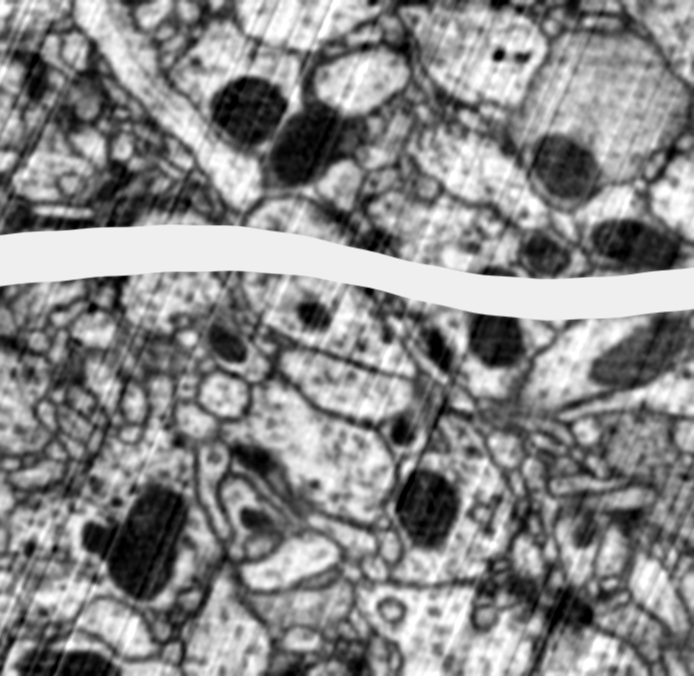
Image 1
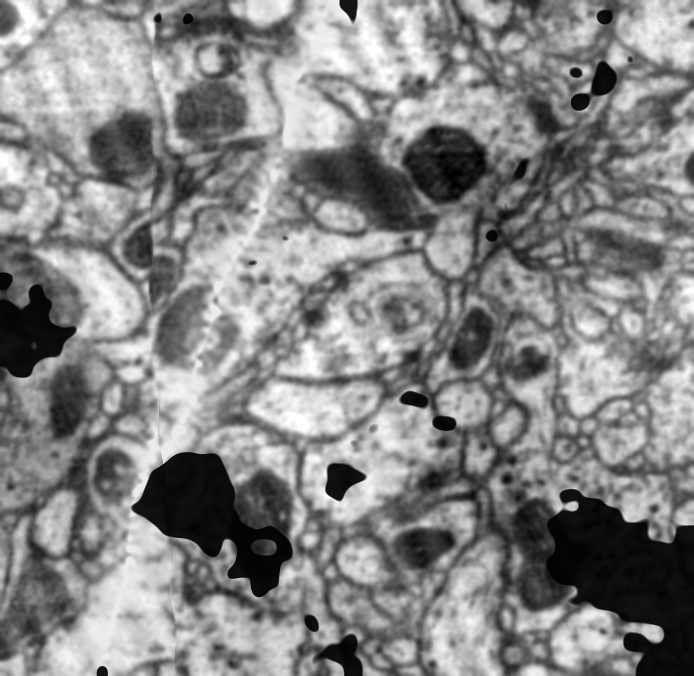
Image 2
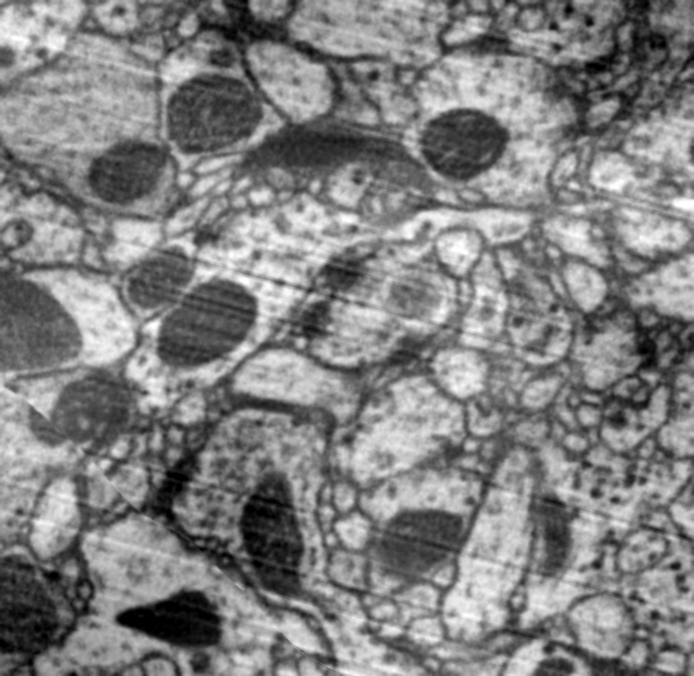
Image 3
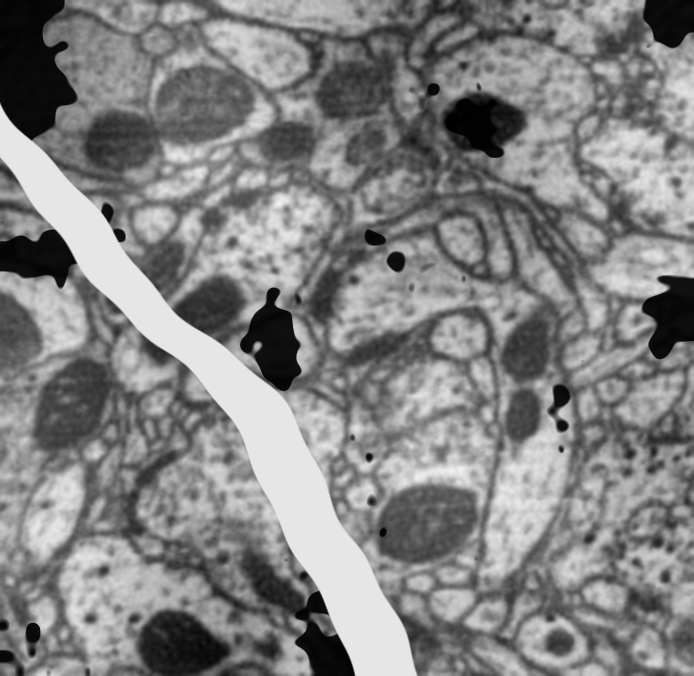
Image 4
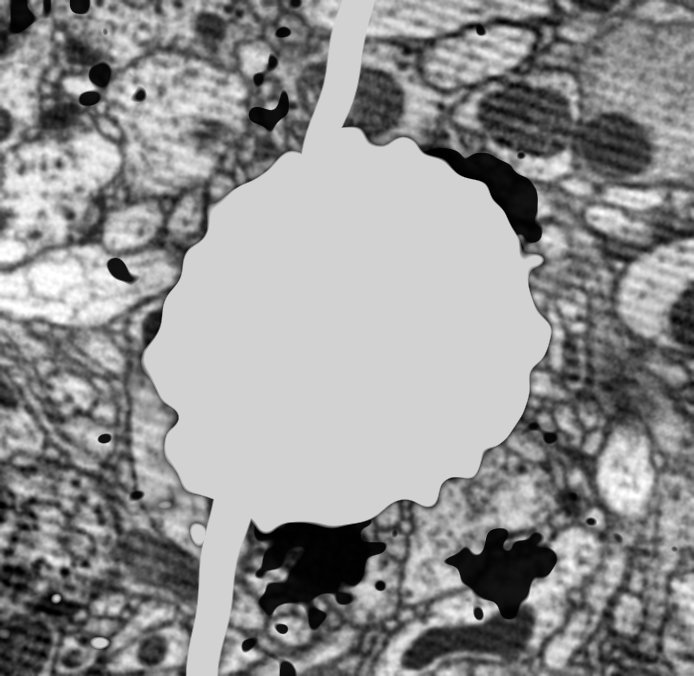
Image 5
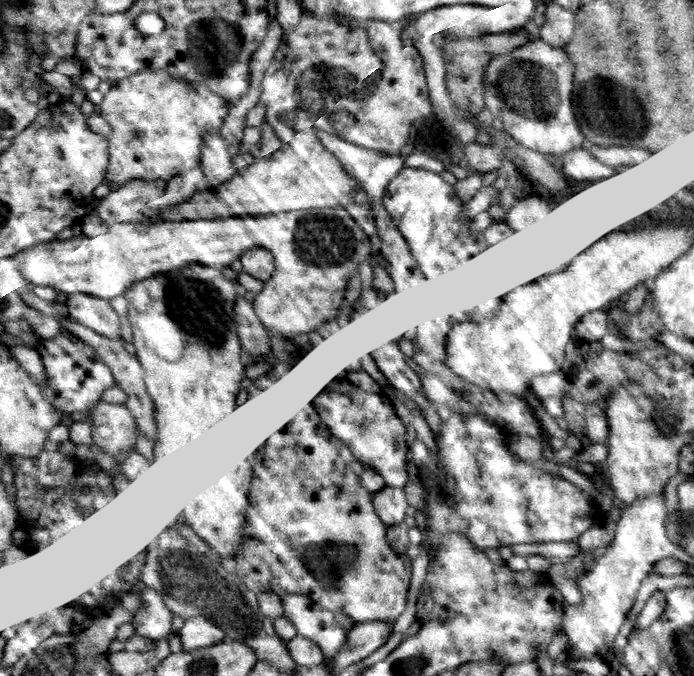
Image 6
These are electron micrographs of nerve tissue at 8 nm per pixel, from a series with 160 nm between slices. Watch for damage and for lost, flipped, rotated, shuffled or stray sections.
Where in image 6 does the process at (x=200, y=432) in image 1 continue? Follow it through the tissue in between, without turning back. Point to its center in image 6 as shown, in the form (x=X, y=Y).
(x=97, y=314)

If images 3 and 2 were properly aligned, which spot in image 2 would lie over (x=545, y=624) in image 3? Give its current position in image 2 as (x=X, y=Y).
(x=533, y=643)

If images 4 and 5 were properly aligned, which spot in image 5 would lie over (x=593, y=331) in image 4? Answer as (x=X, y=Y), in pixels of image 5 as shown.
(x=116, y=349)

